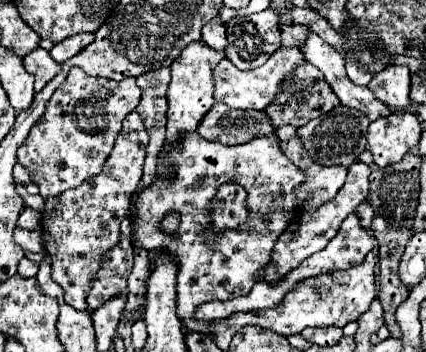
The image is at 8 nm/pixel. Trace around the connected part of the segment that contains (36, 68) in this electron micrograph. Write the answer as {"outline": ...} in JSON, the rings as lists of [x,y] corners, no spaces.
{"outline":[[[36,48],[34,52],[26,54],[22,60],[24,60],[24,68],[36,78],[34,82],[36,92],[42,90],[46,82],[50,82],[60,72],[60,64],[54,62],[50,52],[46,52],[44,48]]]}

